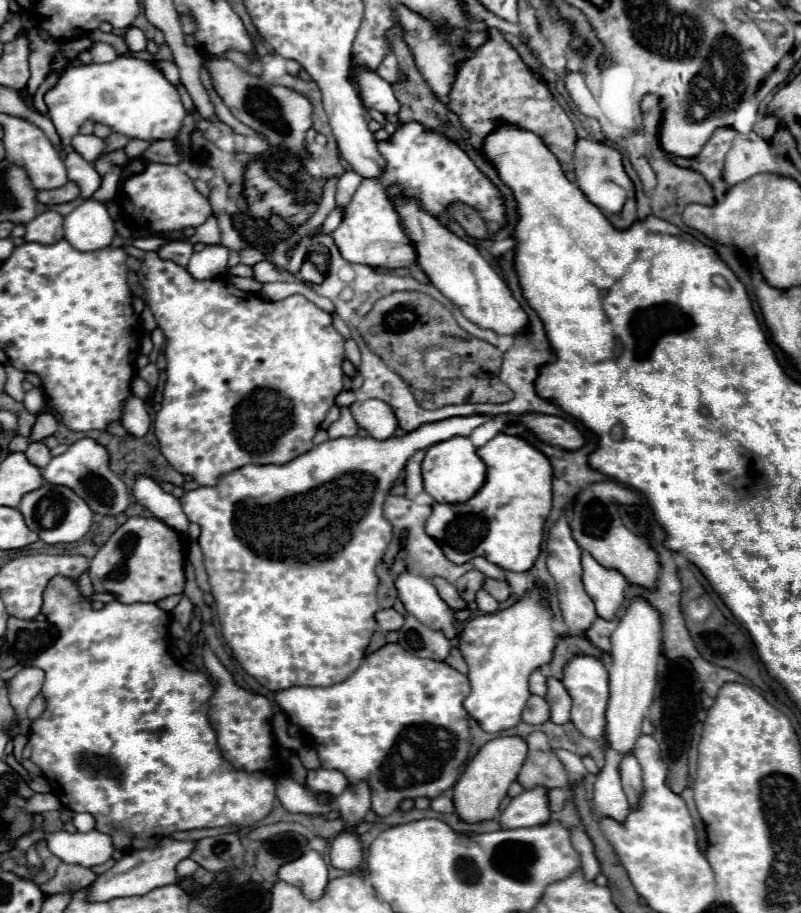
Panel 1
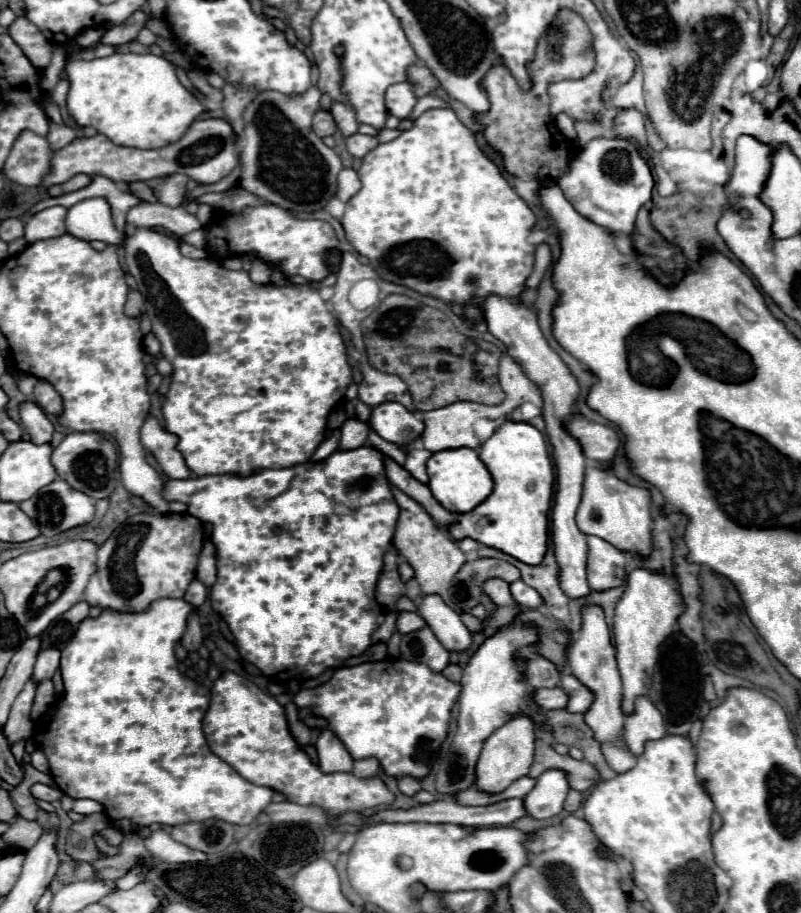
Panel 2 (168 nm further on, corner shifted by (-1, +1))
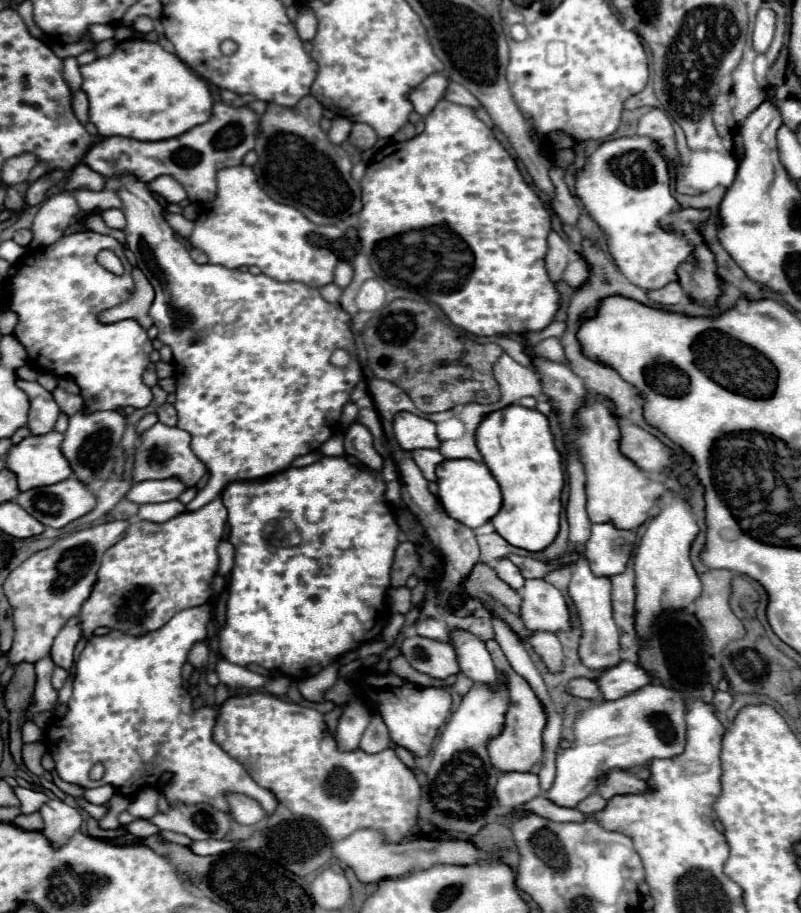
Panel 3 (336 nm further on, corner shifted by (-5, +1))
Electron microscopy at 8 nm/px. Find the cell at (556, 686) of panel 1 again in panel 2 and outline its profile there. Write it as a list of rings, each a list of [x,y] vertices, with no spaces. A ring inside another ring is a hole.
[[[572,673],[562,675],[562,685],[564,689],[568,689],[568,695],[572,697],[566,709],[572,713],[586,713],[594,701],[594,693],[586,685],[582,685]]]

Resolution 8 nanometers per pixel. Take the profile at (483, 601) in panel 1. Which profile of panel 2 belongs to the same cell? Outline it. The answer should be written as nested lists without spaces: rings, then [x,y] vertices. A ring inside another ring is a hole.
[[[492,577],[492,579],[488,579],[482,585],[482,589],[484,589],[484,593],[488,593],[492,597],[492,601],[496,601],[498,607],[502,607],[502,605],[514,605],[514,597],[510,593],[510,583],[508,581]]]

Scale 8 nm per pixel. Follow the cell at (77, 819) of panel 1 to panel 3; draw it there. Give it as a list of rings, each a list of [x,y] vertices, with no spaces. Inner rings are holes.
[[[104,785],[104,787],[98,787],[98,789],[86,789],[84,791],[84,799],[88,803],[94,803],[94,805],[106,805],[114,795],[114,789],[110,785]]]

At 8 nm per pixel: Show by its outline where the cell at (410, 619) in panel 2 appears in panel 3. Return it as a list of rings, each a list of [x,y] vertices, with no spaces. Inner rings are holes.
[[[426,617],[426,619],[420,619],[416,621],[414,625],[416,633],[422,635],[422,637],[428,637],[428,639],[438,639],[438,641],[450,641],[448,637],[448,625],[436,617]]]

